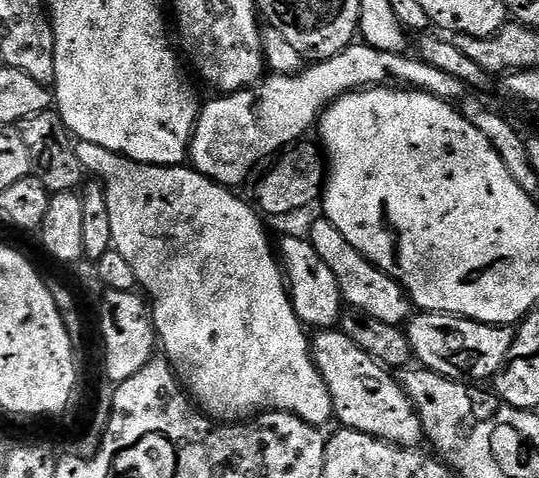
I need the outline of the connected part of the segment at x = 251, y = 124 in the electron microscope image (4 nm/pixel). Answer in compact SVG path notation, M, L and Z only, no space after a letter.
M355 41L345 47L336 57L311 62L293 75L270 73L257 85L247 87L244 91L231 91L219 94L211 103L203 102L198 113L198 124L194 127L194 136L190 139L189 162L195 171L204 177L222 184L223 187L238 189L238 186L254 171L254 166L261 159L269 160L291 143L297 144L310 126L319 122L320 116L334 100L350 91L360 91L368 87L385 87L393 85L403 89L426 91L438 99L458 101L467 94L468 88L459 77L434 68L419 57L410 53L397 55L384 49L370 47L364 41Z

